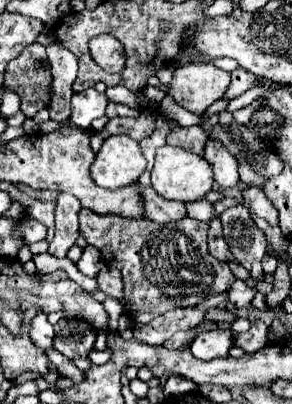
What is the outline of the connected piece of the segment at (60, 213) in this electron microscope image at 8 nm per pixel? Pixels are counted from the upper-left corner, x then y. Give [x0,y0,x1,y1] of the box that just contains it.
[49,194,81,258]

